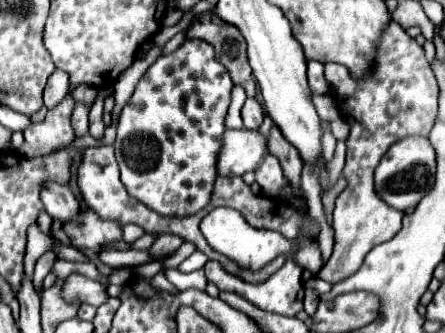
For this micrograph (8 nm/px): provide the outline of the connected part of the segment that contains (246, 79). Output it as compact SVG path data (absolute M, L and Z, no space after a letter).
M204 16L194 22L186 34L188 38L200 38L210 42L216 48L218 60L226 66L230 78L234 84L242 86L248 94L248 98L254 98L256 94L256 80L252 76L248 58L246 58L246 44L242 34L236 26L230 26L226 22L220 22L216 18Z

